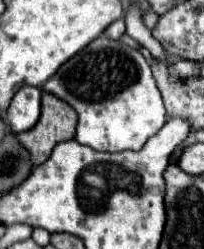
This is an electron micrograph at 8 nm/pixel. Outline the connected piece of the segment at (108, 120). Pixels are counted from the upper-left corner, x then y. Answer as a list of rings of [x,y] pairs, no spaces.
[[[103,34],[67,60],[57,74],[45,82],[43,90],[49,90],[61,100],[69,100],[79,114],[75,140],[101,152],[141,150],[167,120],[161,92],[143,54]]]

